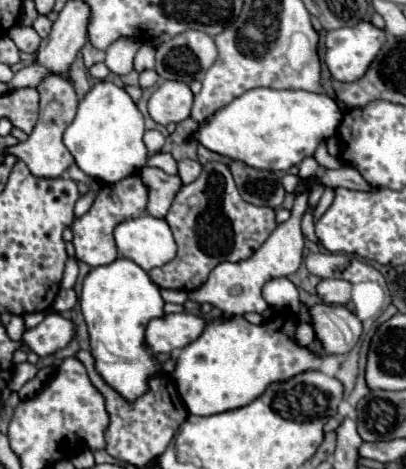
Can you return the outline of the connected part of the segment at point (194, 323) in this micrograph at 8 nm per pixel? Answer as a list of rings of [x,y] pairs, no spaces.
[[[162,315],[148,323],[144,341],[152,353],[174,353],[200,337],[204,325],[206,321],[200,315]]]

